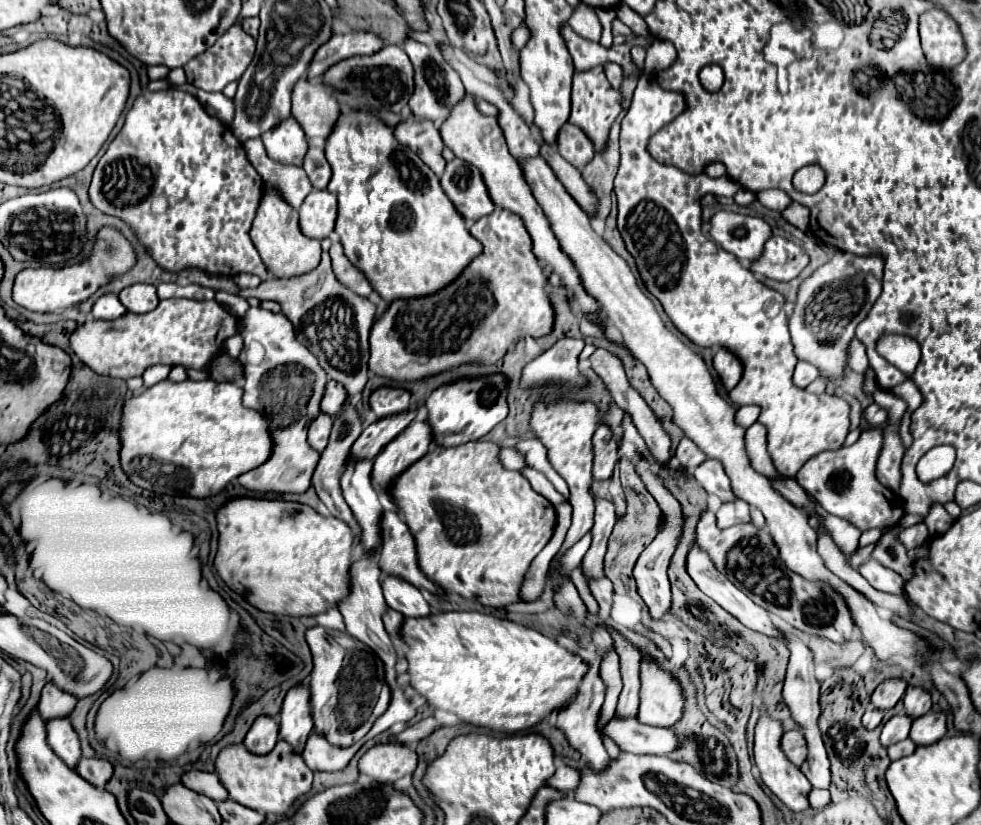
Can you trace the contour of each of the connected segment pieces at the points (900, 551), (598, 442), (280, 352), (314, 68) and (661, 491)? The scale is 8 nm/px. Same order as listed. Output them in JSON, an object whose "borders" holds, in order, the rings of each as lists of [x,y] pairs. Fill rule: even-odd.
{"borders":[[[[894,527],[890,531],[886,531],[880,541],[876,543],[874,551],[872,551],[872,559],[876,559],[878,563],[886,565],[888,569],[900,573],[904,577],[904,581],[908,581],[912,577],[912,561],[906,553],[906,547],[900,543],[898,539],[898,531],[902,531],[904,527]]],[[[600,425],[594,433],[592,445],[594,445],[592,477],[594,477],[594,481],[606,481],[612,477],[614,467],[618,463],[618,445],[616,445],[616,439],[612,437],[610,427]]],[[[250,307],[244,315],[244,331],[242,331],[246,349],[242,357],[250,351],[250,343],[260,343],[264,349],[264,357],[258,365],[246,365],[244,389],[262,389],[262,413],[270,421],[274,451],[270,461],[252,469],[238,477],[238,483],[250,491],[258,493],[304,493],[312,483],[312,473],[320,459],[320,453],[314,451],[306,441],[306,431],[310,421],[320,413],[320,399],[324,393],[324,385],[328,381],[324,369],[318,365],[318,359],[296,341],[292,323],[282,313],[272,313],[262,307]]],[[[346,33],[346,35],[332,35],[314,55],[308,69],[308,79],[320,77],[330,65],[354,57],[354,55],[372,55],[382,47],[382,41],[374,33]]],[[[638,457],[636,471],[640,471],[640,477],[644,479],[646,489],[650,491],[650,495],[656,499],[656,503],[660,505],[660,509],[664,513],[664,525],[662,525],[662,529],[658,531],[658,535],[654,537],[654,541],[644,549],[644,555],[640,555],[640,561],[634,567],[634,577],[636,577],[636,583],[638,583],[638,593],[644,599],[644,603],[648,605],[652,617],[660,619],[670,609],[670,581],[668,581],[666,571],[668,571],[670,559],[674,555],[674,547],[678,545],[678,527],[682,527],[682,505],[668,491],[668,487],[664,487],[662,477],[646,463],[644,457]],[[642,465],[646,465],[646,467],[642,467]]]]}

